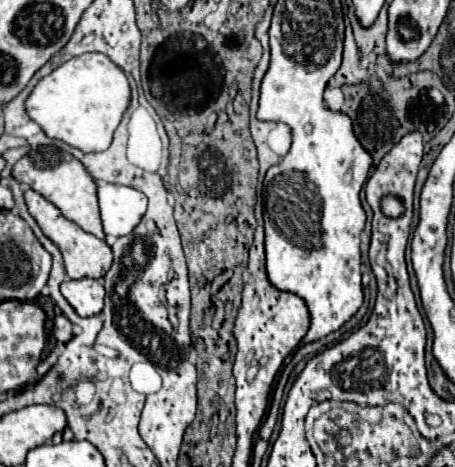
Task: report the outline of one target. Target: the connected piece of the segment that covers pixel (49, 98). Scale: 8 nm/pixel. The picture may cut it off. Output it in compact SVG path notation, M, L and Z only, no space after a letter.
M83 53L43 77L27 97L25 109L49 137L61 139L89 153L105 151L111 145L113 133L121 123L129 101L131 87L121 67L103 53Z

